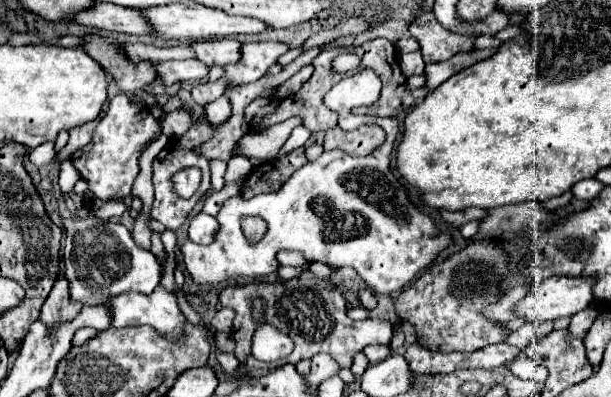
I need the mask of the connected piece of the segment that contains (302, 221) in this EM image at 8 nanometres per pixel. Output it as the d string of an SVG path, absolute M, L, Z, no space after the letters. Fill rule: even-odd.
M351 112L338 113L338 124L363 123L379 125L385 129L387 139L385 145L379 147L375 153L369 157L351 157L341 149L325 151L317 161L307 163L301 167L297 173L293 173L285 185L281 185L279 191L265 193L265 195L255 195L251 199L235 197L233 201L225 201L221 207L221 213L217 215L219 221L219 231L215 235L215 241L211 245L193 245L193 241L185 241L181 245L181 255L183 255L183 265L185 271L191 275L193 283L197 283L201 289L209 287L221 287L225 283L239 283L241 281L257 281L273 271L277 271L279 261L277 253L283 249L289 251L301 251L307 261L319 261L329 267L355 267L355 271L361 275L361 279L369 285L371 291L375 293L395 293L401 291L411 279L415 279L417 273L429 267L429 263L443 251L447 249L453 239L451 235L441 233L435 227L435 221L421 213L413 201L409 199L407 189L395 179L391 173L391 153L395 147L395 139L399 135L399 123L397 119L381 119L369 115L355 115ZM241 217L261 217L267 221L267 233L257 245L249 245L249 241L241 233Z

